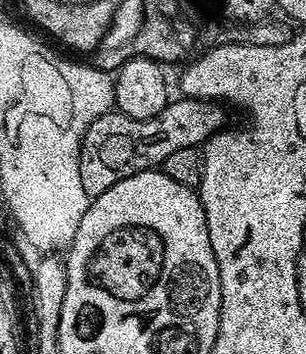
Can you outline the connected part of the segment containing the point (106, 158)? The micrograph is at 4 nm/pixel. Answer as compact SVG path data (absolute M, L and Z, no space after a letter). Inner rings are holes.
M179 96L176 102L175 99L168 101L160 114L145 120L130 118L118 112L108 112L93 120L85 132L79 153L81 184L88 199L113 188L113 184L125 176L162 167L165 156L181 148L202 147L208 138L224 129L223 110L222 105L210 100Z

